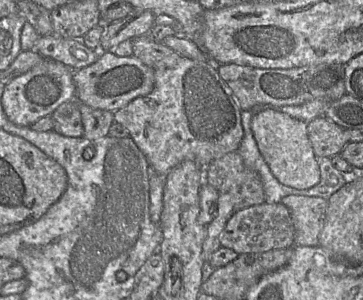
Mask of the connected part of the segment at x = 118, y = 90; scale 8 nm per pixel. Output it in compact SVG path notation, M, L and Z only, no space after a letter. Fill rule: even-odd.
M111 51L100 52L97 60L82 69L74 70L75 99L94 109L116 111L154 88L154 69L134 55L120 57Z

